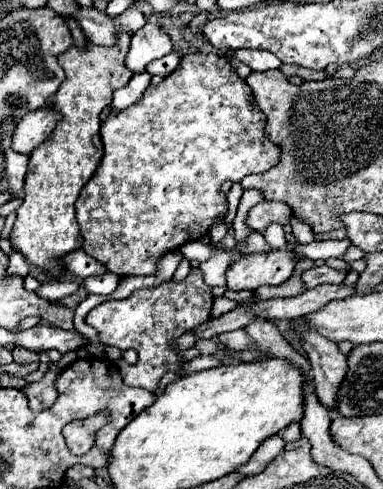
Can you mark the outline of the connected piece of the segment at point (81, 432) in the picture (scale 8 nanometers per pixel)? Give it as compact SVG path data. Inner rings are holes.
M103 410L103 412L97 412L85 420L75 420L75 422L69 422L65 428L63 428L63 436L67 440L67 446L69 450L75 454L75 456L83 456L89 452L89 448L93 446L93 440L95 440L95 432L105 426L109 422L109 414Z

